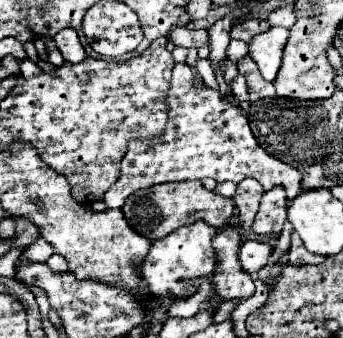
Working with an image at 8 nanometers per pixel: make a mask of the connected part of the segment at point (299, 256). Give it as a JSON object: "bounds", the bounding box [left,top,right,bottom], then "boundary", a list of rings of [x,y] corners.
{"bounds":[288,232,324,266],"boundary":[[[292,232],[292,244],[290,244],[290,250],[288,250],[288,260],[296,266],[300,266],[300,264],[320,264],[320,262],[324,262],[324,256],[308,252],[304,248],[300,236],[296,236],[296,232]]]}

